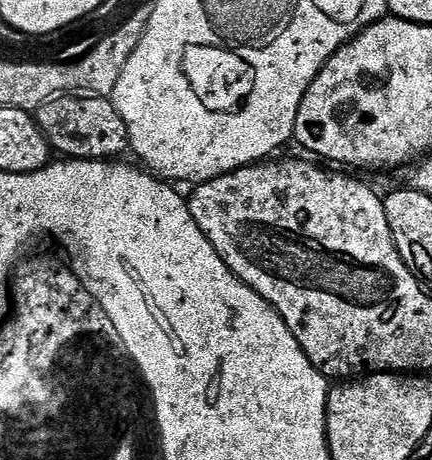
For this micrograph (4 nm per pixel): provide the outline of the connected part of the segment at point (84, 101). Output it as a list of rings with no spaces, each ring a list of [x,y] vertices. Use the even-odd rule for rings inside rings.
[[[56,95],[37,108],[35,118],[50,148],[54,152],[62,151],[62,156],[113,161],[130,150],[127,125],[123,117],[119,117],[119,109],[115,109],[112,98],[104,95]]]

